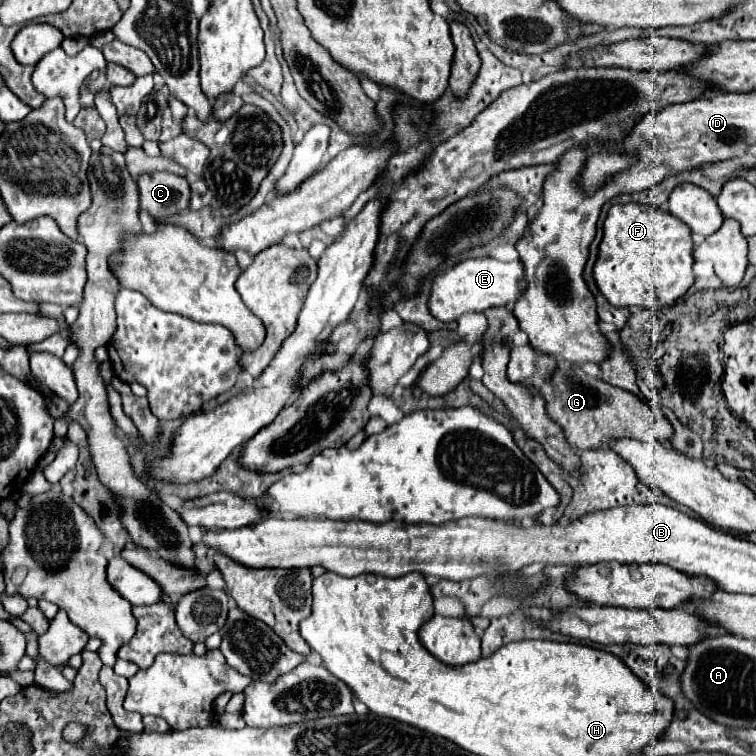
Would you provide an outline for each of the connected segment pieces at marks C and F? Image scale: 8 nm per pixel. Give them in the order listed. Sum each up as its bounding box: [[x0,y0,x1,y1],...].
[[138,173,190,219],[592,203,694,311]]

